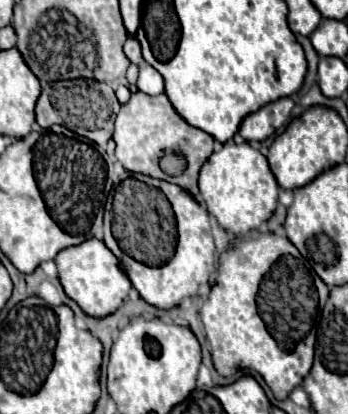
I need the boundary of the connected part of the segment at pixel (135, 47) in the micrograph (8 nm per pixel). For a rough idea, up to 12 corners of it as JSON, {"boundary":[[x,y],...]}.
{"boundary":[[128,36],[123,51],[131,63],[144,62],[135,36]]}

